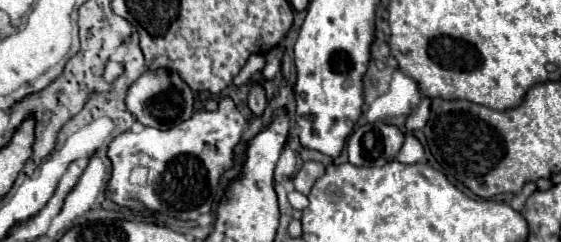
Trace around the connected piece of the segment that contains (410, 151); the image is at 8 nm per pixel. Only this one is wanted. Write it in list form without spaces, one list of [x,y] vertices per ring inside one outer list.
[[[406,134],[406,140],[404,140],[404,146],[400,148],[396,160],[402,162],[402,164],[416,164],[424,158],[424,148],[422,144],[414,138],[414,134]]]

